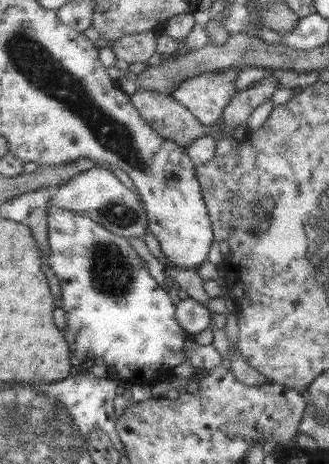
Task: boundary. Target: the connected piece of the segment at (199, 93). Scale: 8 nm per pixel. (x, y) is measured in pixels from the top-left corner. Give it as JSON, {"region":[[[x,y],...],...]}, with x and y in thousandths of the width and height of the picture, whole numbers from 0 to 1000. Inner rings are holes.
{"region":[[[714,149],[626,153],[550,177],[520,205],[578,235],[617,269],[647,272],[675,256],[684,233],[720,200],[714,175],[726,155]]]}

